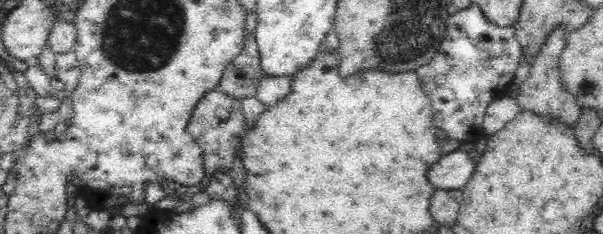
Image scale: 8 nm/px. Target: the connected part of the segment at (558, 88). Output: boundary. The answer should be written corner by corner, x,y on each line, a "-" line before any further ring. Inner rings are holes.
558,25
552,29
544,45
538,49
536,57
530,63
531,68
528,77
518,86
516,95
519,107
529,109
538,115
553,115
555,119
561,119
568,126
575,126
575,123
582,113
581,106
577,103
576,98
567,90
565,83
561,80
560,56
566,45
568,31
565,27

